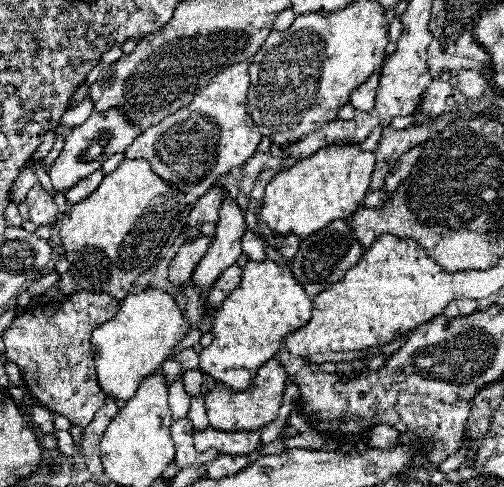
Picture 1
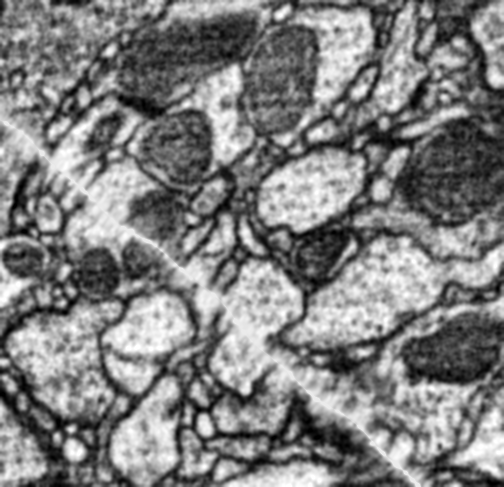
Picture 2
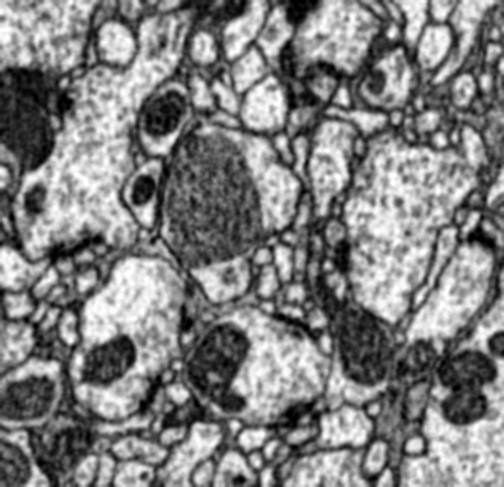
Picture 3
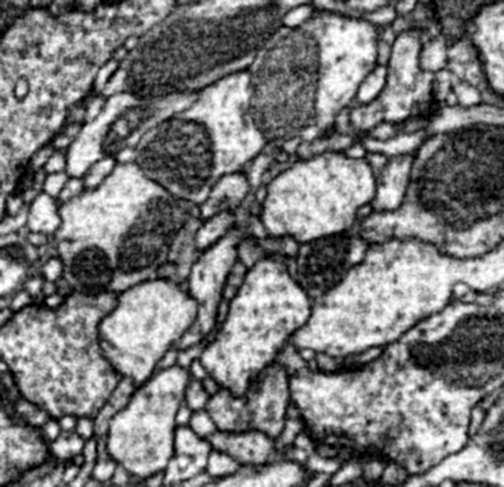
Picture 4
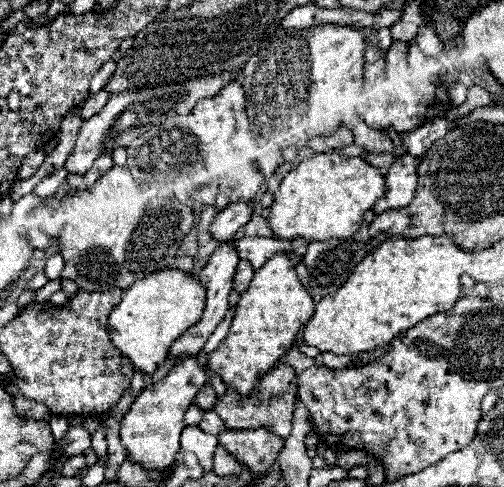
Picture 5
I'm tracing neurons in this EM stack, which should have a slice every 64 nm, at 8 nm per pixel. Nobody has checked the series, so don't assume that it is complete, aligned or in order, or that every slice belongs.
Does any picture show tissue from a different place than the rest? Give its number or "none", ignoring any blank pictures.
3

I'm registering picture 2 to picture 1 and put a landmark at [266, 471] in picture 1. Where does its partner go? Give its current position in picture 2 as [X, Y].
[272, 476]

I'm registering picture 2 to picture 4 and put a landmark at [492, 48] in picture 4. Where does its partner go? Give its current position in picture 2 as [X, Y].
[486, 43]

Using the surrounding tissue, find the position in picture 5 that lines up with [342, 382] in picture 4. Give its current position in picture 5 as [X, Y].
[349, 380]

